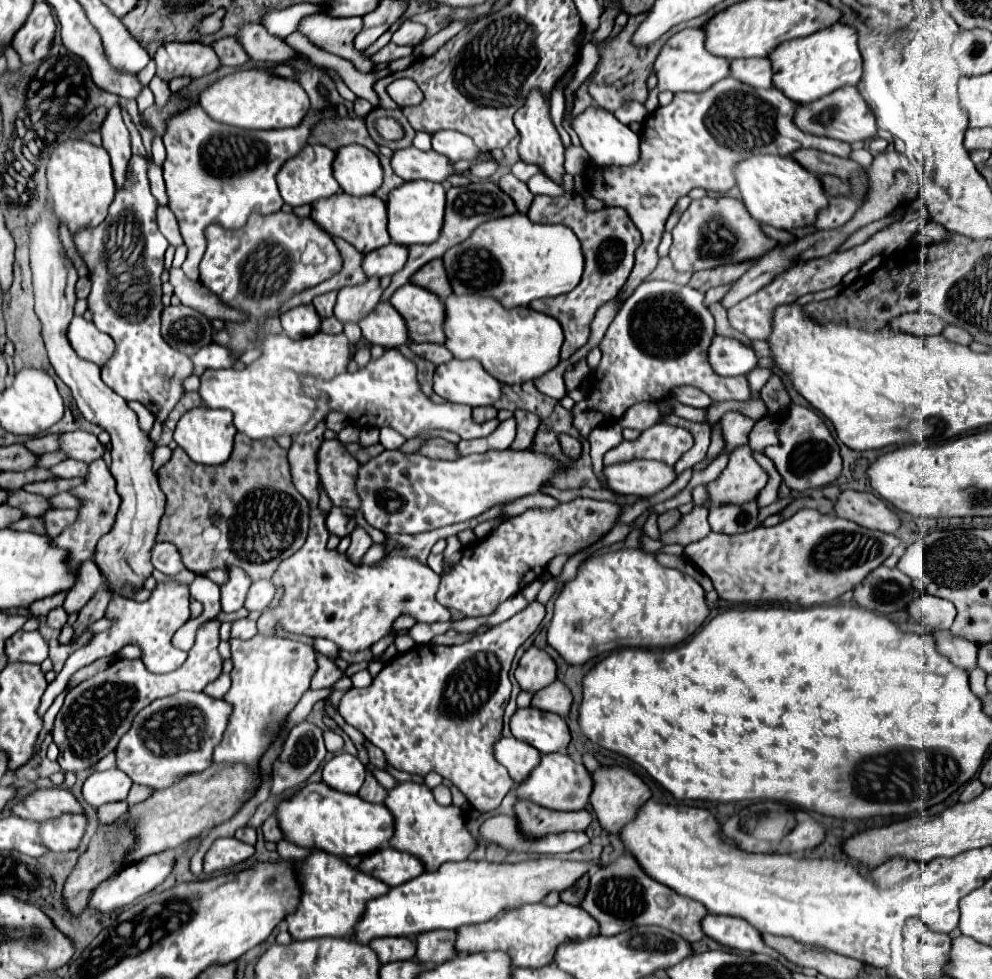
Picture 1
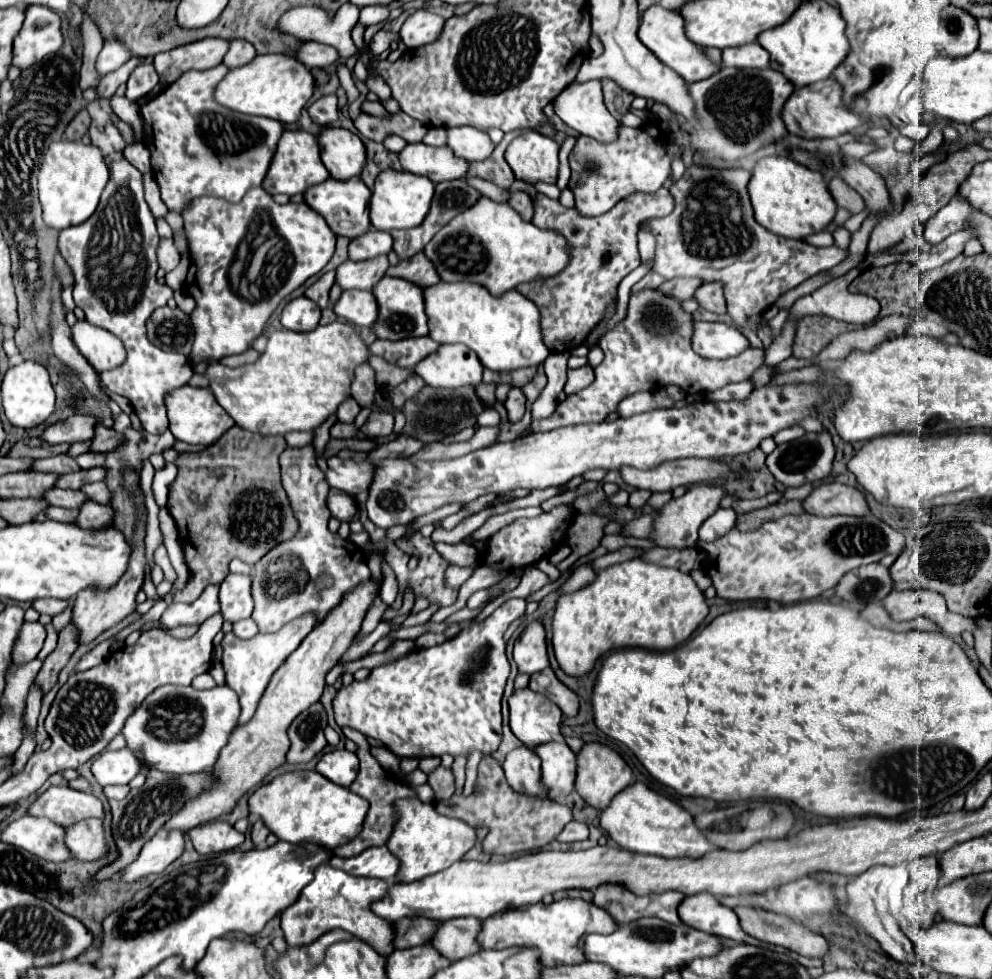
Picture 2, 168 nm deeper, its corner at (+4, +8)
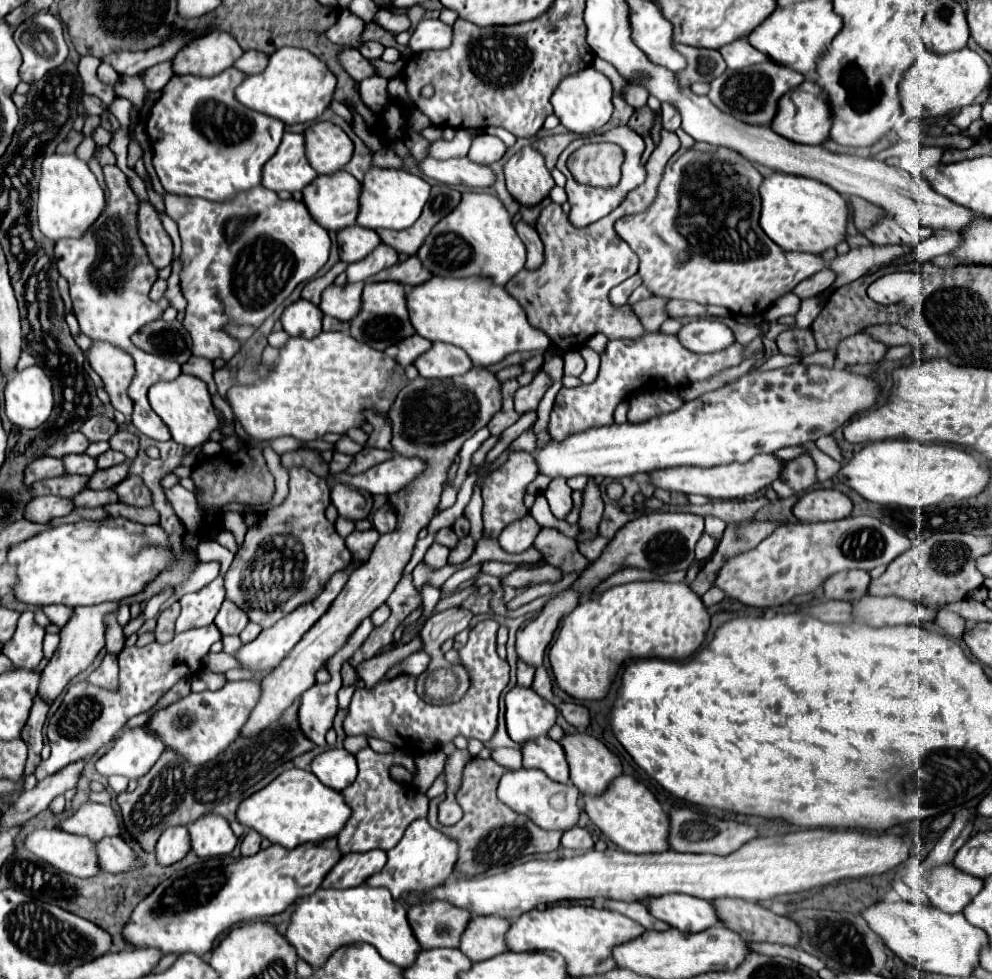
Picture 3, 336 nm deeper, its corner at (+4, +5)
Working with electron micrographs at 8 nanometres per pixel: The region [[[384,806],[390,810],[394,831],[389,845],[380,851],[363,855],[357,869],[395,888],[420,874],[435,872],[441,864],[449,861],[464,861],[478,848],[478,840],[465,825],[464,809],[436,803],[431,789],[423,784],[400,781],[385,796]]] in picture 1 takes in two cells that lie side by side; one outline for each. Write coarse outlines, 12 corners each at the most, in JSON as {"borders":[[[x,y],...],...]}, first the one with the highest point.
{"borders":[[[400,781],[383,803],[389,845],[427,872],[479,847],[465,810]],[[390,845],[357,869],[395,888],[424,873],[418,858]]]}

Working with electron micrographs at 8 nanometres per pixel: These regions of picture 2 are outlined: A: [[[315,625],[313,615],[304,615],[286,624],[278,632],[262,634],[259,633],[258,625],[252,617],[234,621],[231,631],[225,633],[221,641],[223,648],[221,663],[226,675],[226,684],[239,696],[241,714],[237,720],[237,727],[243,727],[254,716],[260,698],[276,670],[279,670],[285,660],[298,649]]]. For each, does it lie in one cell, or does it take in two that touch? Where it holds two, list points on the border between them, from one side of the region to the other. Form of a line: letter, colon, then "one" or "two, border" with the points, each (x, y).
A: two, border (230, 631), (242, 638), (258, 633)

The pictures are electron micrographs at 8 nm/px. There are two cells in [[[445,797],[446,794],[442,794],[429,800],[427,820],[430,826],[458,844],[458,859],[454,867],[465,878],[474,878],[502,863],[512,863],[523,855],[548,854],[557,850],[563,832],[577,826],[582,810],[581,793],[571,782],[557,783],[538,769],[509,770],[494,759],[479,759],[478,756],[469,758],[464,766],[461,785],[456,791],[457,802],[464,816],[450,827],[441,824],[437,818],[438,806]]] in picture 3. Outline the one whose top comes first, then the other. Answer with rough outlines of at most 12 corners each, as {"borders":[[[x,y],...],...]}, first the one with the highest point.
{"borders":[[[469,758],[456,791],[464,816],[428,823],[456,841],[454,867],[474,878],[523,855],[548,854],[563,832],[498,800],[509,768]],[[543,771],[500,778],[497,798],[537,827],[577,826],[581,793]]]}

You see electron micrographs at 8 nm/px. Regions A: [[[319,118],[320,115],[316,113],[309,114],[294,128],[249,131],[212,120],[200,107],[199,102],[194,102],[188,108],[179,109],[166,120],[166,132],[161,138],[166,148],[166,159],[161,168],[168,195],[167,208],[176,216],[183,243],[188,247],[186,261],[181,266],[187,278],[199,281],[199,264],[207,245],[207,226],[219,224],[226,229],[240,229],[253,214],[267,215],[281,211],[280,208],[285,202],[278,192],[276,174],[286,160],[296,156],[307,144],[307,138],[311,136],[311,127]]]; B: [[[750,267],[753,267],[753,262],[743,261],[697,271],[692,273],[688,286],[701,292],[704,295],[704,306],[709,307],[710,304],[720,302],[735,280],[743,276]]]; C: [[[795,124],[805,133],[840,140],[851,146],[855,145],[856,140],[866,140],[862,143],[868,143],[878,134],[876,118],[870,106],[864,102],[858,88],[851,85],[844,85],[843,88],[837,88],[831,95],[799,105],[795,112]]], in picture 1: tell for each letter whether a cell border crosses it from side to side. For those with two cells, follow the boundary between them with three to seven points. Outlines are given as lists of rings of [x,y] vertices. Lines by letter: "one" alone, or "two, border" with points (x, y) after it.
A: one
B: two, border (730, 285), (724, 284), (712, 287), (704, 295)
C: one

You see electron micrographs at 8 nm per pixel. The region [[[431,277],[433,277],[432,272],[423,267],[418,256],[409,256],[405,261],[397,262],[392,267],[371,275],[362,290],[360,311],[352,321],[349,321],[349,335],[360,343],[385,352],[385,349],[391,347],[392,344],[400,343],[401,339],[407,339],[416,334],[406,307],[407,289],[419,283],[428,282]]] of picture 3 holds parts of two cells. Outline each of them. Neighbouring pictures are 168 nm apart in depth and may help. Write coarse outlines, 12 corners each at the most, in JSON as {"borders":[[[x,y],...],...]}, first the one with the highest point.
{"borders":[[[418,256],[371,275],[369,282],[396,282],[405,289],[428,282],[432,272]],[[365,282],[349,335],[385,352],[416,334],[401,283]]]}

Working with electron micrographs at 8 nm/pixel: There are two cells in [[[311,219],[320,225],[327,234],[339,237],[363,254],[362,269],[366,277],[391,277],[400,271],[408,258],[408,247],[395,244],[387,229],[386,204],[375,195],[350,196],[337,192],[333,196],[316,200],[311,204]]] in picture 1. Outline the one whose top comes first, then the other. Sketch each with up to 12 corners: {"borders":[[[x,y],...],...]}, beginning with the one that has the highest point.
{"borders":[[[341,191],[311,219],[363,255],[392,242],[386,204]],[[390,242],[363,255],[366,277],[391,277],[406,264],[408,247]]]}

